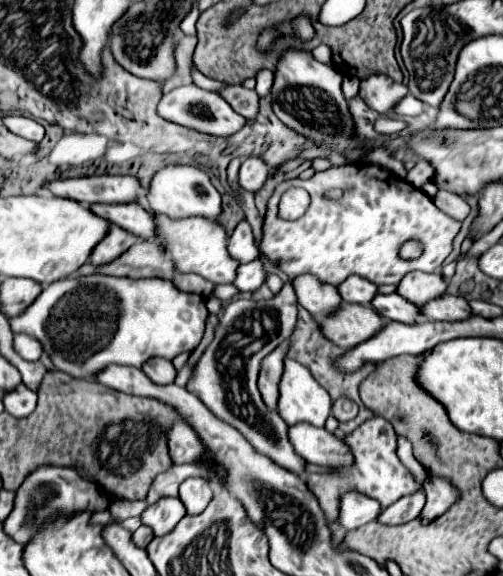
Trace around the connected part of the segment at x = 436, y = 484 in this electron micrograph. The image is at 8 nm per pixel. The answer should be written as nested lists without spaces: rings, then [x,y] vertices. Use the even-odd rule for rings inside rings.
[[[430,473],[424,483],[424,489],[426,489],[426,505],[420,517],[428,521],[434,521],[436,517],[440,517],[458,499],[458,493],[456,489],[452,489],[450,483],[444,483],[442,479],[432,477]]]

